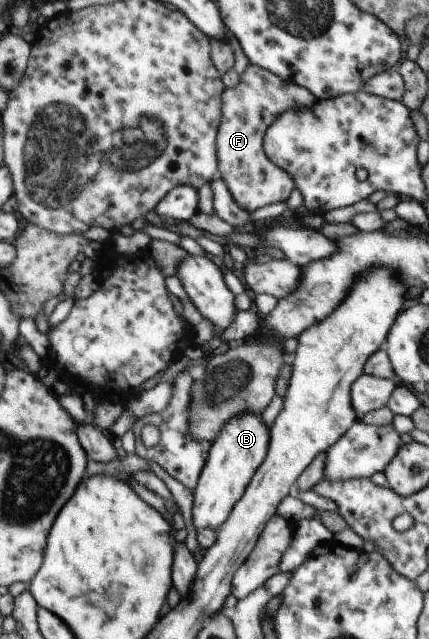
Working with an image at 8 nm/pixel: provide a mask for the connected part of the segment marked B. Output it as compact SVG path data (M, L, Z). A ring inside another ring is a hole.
M242 413L226 421L216 435L211 436L210 442L204 469L193 491L192 521L197 530L212 529L216 532L228 519L234 505L242 499L246 487L266 459L270 445L270 427L262 421L262 415Z

